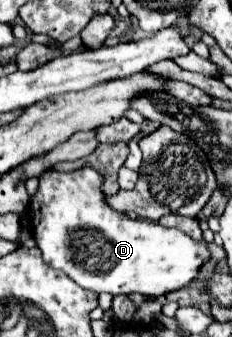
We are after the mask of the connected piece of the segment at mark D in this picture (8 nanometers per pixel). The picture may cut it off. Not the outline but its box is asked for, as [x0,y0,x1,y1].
[27,167,209,297]

